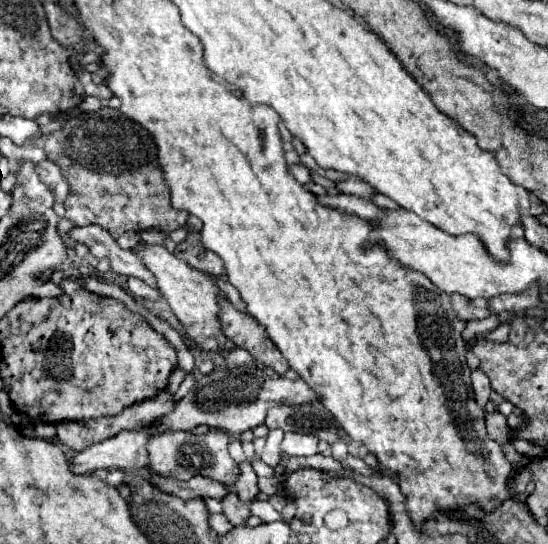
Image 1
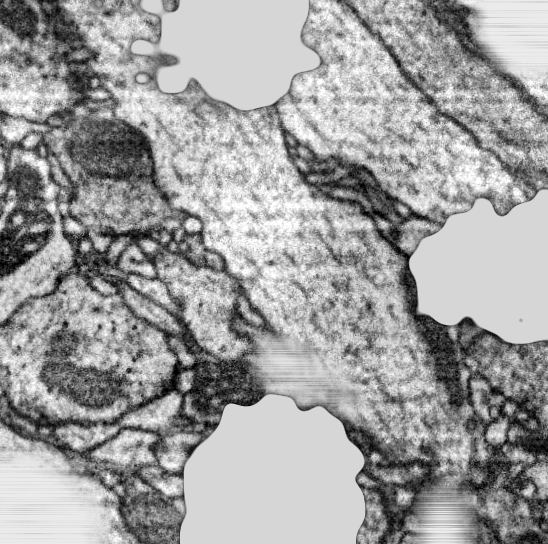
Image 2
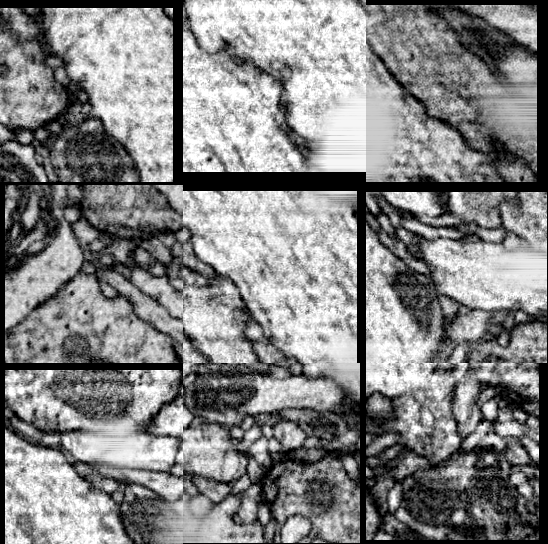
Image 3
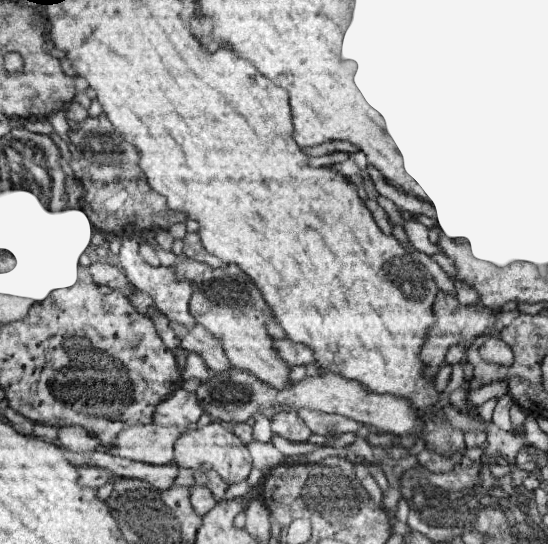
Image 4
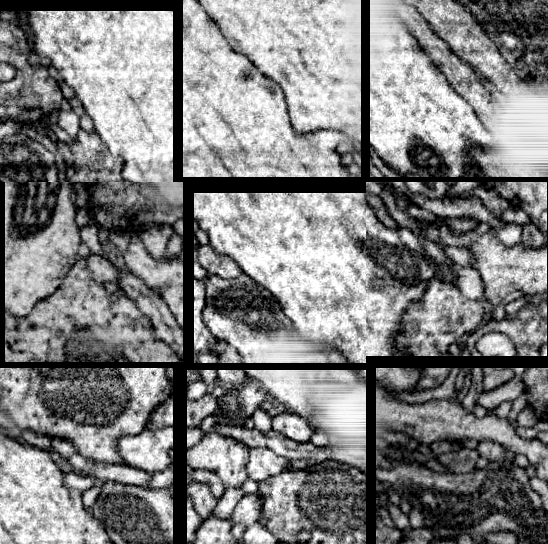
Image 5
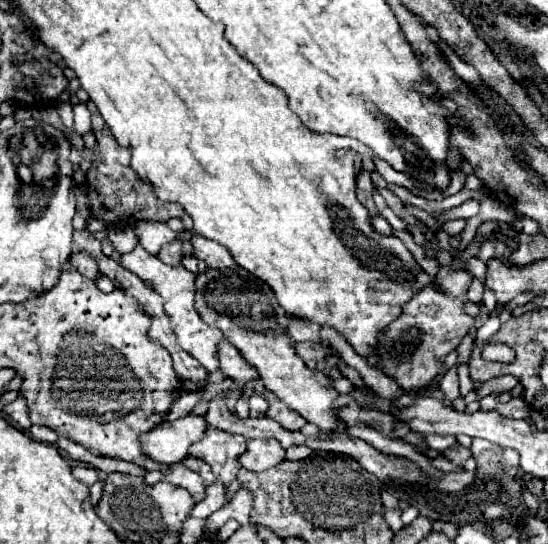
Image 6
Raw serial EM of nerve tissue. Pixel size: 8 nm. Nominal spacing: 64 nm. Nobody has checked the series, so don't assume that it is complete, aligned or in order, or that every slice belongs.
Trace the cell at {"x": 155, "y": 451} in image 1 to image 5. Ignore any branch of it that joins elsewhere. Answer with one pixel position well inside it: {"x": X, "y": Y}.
{"x": 227, "y": 457}

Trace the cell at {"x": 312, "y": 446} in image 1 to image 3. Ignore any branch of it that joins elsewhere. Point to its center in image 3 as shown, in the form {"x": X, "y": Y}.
{"x": 290, "y": 435}

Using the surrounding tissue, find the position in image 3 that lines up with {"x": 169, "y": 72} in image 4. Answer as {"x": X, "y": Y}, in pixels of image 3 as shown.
{"x": 159, "y": 80}

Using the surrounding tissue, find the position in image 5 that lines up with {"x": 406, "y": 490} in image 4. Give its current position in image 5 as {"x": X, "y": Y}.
{"x": 416, "y": 495}

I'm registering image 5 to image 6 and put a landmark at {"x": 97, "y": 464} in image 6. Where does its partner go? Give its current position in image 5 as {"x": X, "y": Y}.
{"x": 87, "y": 469}

